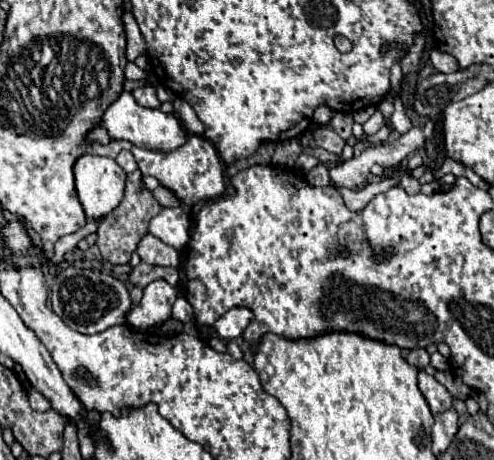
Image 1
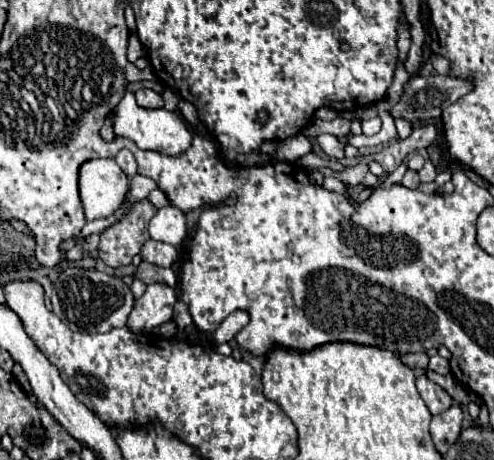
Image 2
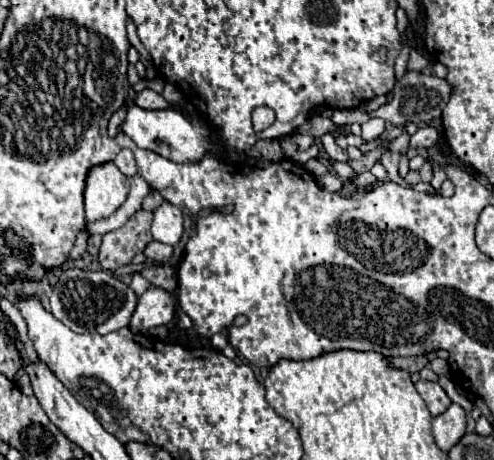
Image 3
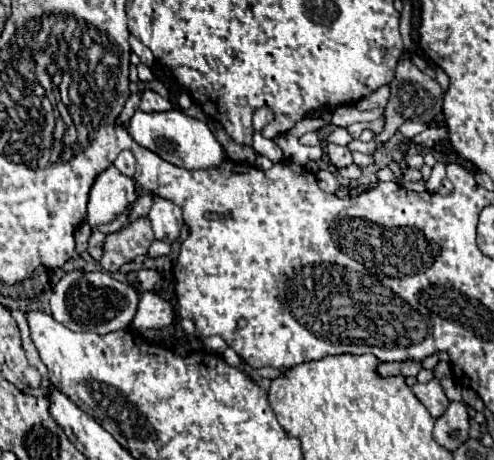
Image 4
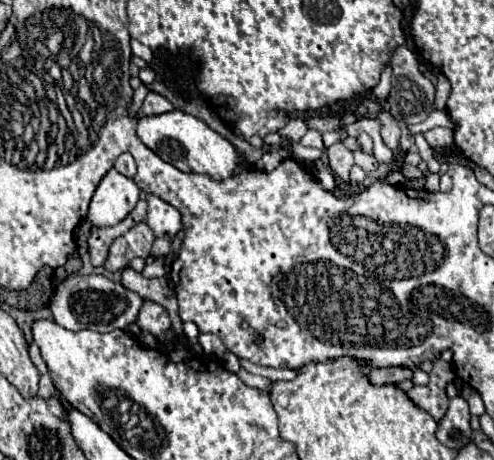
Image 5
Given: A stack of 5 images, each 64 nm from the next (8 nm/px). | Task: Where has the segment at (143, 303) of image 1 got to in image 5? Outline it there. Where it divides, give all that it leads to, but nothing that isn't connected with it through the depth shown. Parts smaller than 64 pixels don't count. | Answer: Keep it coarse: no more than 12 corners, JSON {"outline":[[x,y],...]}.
{"outline":[[144,302],[136,324],[160,336],[170,328],[166,310]]}

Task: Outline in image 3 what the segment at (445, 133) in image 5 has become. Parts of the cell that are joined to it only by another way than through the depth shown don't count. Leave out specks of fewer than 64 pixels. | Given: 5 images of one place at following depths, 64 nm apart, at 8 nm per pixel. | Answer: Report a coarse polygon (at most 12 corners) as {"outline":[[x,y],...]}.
{"outline":[[431,126],[410,138],[410,148],[430,148],[438,140]]}

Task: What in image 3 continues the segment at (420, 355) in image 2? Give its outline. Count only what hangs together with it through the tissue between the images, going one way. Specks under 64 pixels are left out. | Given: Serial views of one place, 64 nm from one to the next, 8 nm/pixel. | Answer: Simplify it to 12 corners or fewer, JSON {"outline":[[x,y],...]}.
{"outline":[[426,356],[394,358],[392,368],[408,374],[420,372],[428,366]]}

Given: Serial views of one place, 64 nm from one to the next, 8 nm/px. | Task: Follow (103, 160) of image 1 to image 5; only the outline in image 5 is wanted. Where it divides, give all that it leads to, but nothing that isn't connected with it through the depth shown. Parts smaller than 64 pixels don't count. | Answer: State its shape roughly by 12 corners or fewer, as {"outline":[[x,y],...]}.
{"outline":[[112,168],[86,218],[114,226],[134,210],[140,188]]}

